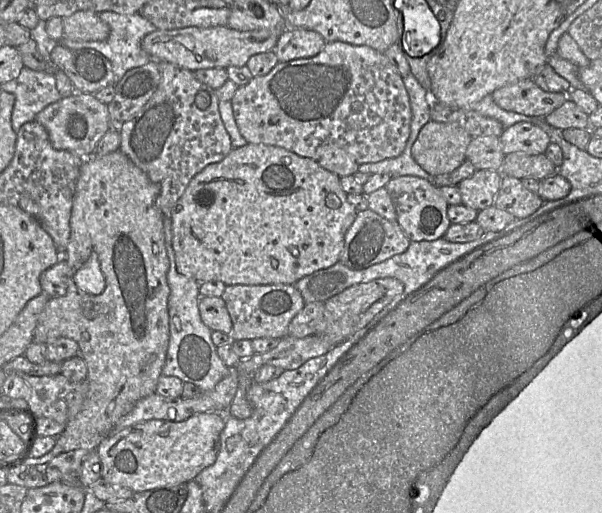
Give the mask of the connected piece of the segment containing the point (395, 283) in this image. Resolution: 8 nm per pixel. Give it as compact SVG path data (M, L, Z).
M381 278L353 285L324 302L326 329L323 333L309 336L328 337L328 342L338 345L367 326L377 315L376 323L402 299L403 284L395 278Z

